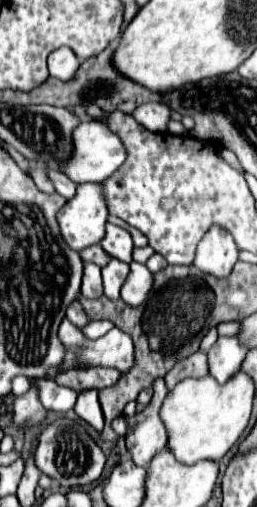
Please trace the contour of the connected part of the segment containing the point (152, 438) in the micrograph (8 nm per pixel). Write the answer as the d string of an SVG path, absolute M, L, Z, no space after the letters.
M164 378L154 380L152 388L154 388L152 402L140 414L124 416L126 424L128 424L126 448L132 456L132 462L142 468L146 468L150 464L150 460L160 450L164 450L166 440L168 440L166 428L164 428L162 420L158 418L158 410L162 406L162 400L168 394L168 390L164 386Z

